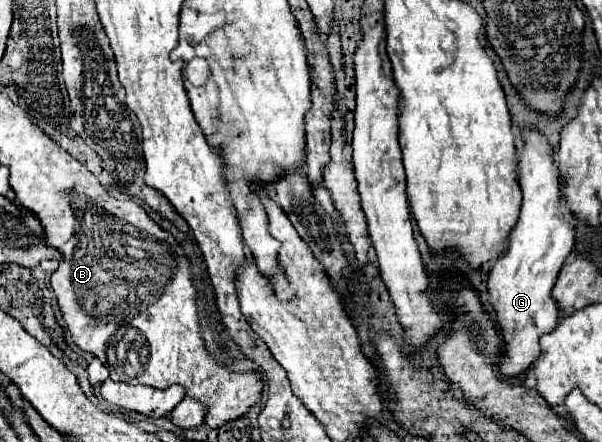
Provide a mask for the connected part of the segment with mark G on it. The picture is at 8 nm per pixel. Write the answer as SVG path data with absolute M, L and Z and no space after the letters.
M524 128L522 140L524 148L518 158L518 180L524 194L522 212L510 232L506 254L496 260L488 278L490 304L494 306L506 344L506 356L502 356L498 370L506 378L518 378L538 360L540 336L552 332L554 324L558 324L558 306L550 292L566 256L574 250L574 228L560 212L560 176L554 168L548 142L532 128Z

